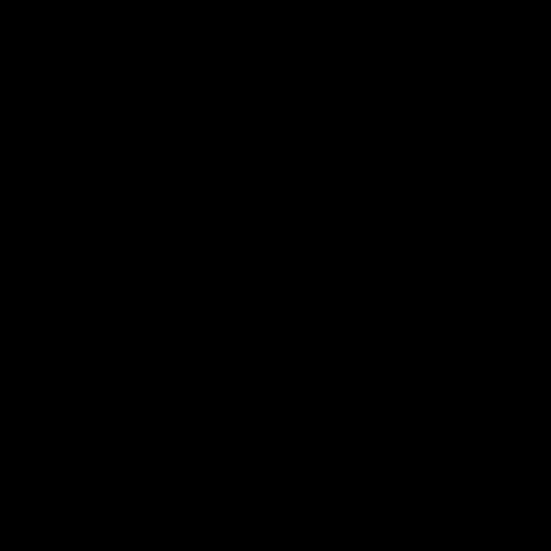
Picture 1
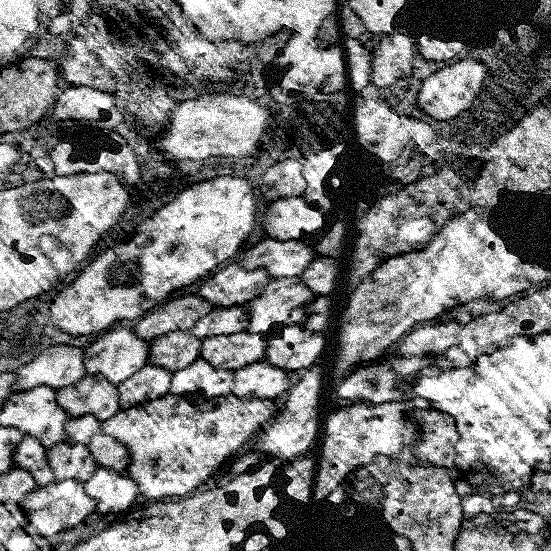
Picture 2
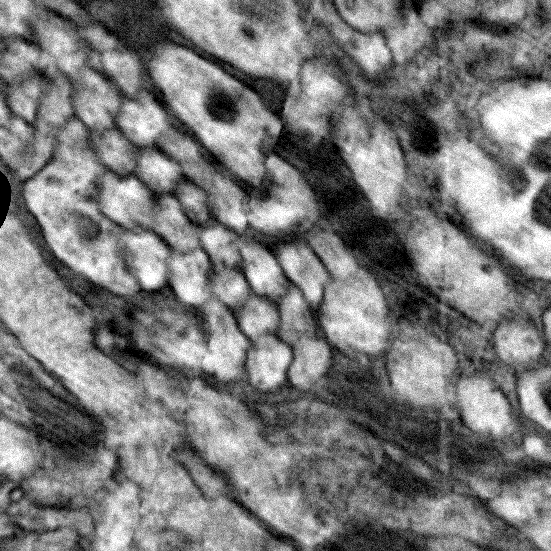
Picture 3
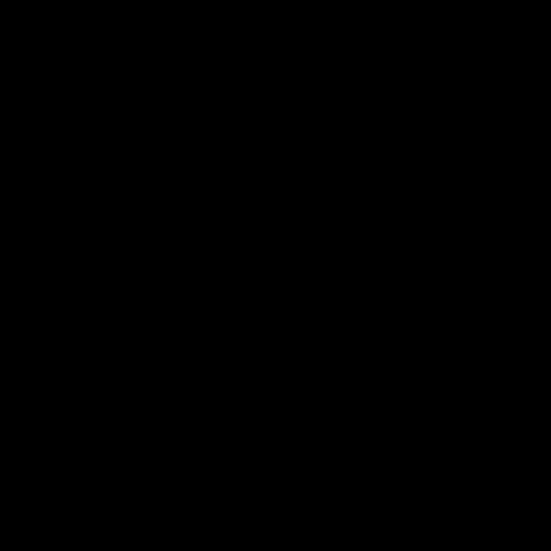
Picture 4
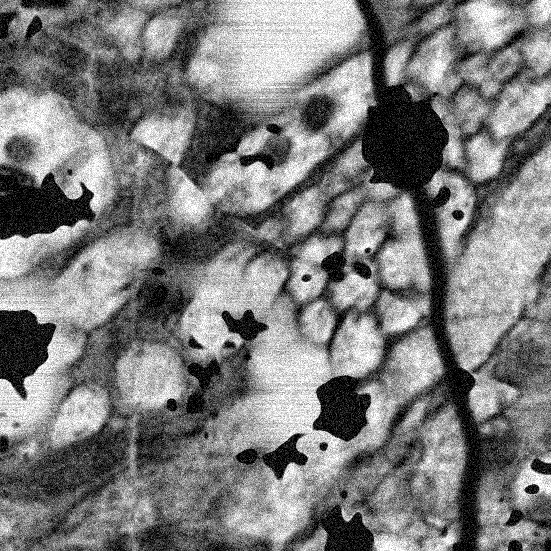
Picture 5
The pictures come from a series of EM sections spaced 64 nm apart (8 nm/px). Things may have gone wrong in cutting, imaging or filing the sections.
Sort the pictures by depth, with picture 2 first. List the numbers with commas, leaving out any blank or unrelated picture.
2, 5, 3

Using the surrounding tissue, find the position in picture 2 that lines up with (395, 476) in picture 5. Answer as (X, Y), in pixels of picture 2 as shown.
(412, 380)

